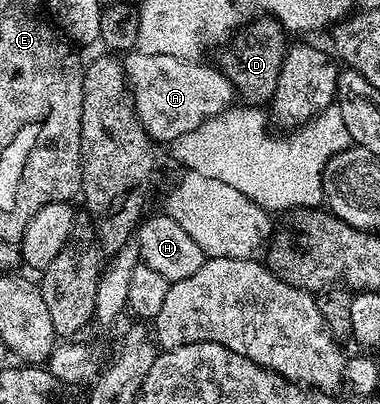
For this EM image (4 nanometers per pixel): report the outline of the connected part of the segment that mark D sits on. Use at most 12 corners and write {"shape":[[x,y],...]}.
{"shape":[[272,18],[245,25],[219,61],[234,93],[268,105],[287,47]]}

